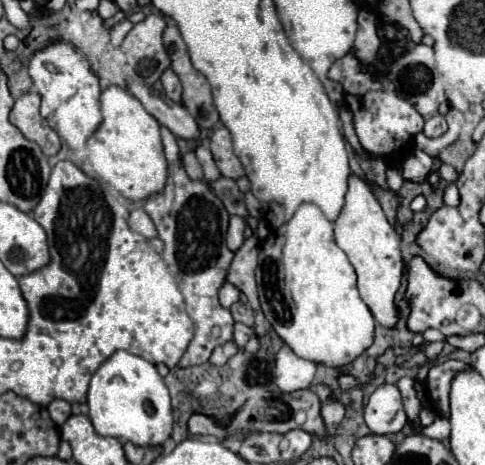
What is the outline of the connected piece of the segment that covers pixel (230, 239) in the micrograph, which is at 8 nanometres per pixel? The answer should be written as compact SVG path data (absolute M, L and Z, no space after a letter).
M232 215L230 227L228 227L228 237L226 237L226 245L230 251L236 251L244 243L244 229L246 229L246 219Z

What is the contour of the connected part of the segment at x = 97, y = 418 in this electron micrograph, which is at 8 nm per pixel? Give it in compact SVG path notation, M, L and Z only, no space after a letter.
M116 351L96 369L88 389L88 409L90 409L88 417L96 433L102 437L118 437L134 445L152 447L152 445L162 445L172 433L172 407L170 407L170 395L164 385L164 379L156 371L154 363L138 355L132 355L128 351Z

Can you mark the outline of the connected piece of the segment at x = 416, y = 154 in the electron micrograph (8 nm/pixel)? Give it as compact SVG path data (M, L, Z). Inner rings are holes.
M416 149L404 159L404 163L402 163L402 177L404 177L404 181L424 183L428 173L430 173L430 169L432 169L432 157L426 155L424 151Z

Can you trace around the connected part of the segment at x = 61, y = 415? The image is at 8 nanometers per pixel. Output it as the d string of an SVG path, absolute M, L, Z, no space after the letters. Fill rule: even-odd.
M54 399L50 405L48 405L48 413L52 417L52 421L56 425L64 425L64 421L72 415L70 413L70 403L64 401L64 399Z

